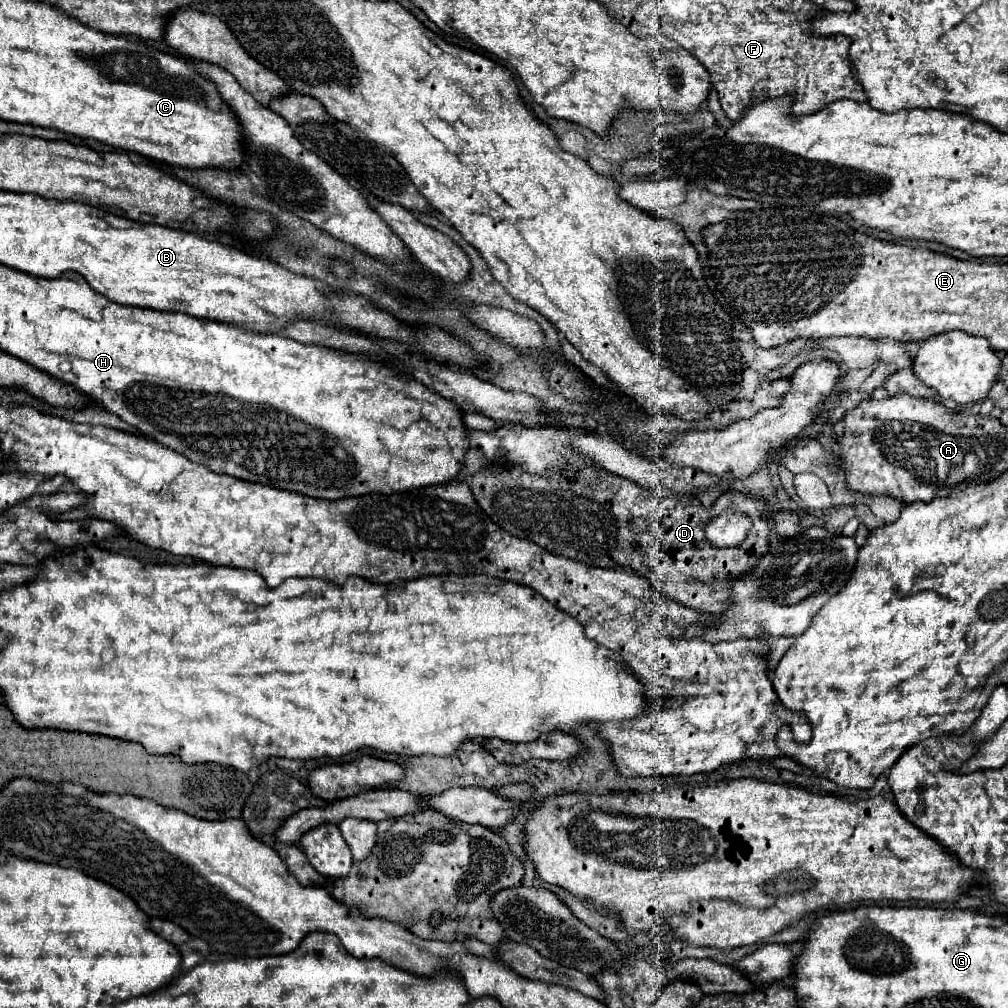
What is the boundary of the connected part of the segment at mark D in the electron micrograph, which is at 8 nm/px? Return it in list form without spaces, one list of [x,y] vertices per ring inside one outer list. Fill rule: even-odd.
[[[481,470],[481,474],[473,474],[469,478],[469,486],[483,512],[509,534],[529,538],[531,542],[539,544],[541,548],[557,556],[579,560],[589,566],[629,566],[639,576],[645,576],[651,582],[651,586],[659,590],[659,594],[665,594],[667,598],[673,598],[697,612],[709,612],[715,616],[721,614],[721,610],[725,610],[725,606],[729,604],[729,586],[737,578],[749,574],[761,560],[761,554],[769,550],[769,526],[759,516],[757,502],[737,492],[721,496],[713,504],[713,508],[703,508],[697,496],[675,496],[665,492],[643,490],[641,486],[625,478],[613,476],[609,472],[597,474],[595,470],[585,470],[585,474],[577,478],[577,482],[565,482],[565,478],[541,478],[537,474],[517,474],[517,470]],[[731,504],[741,514],[751,516],[753,526],[739,546],[721,550],[705,538],[705,526],[709,524],[709,520],[729,510]]]

